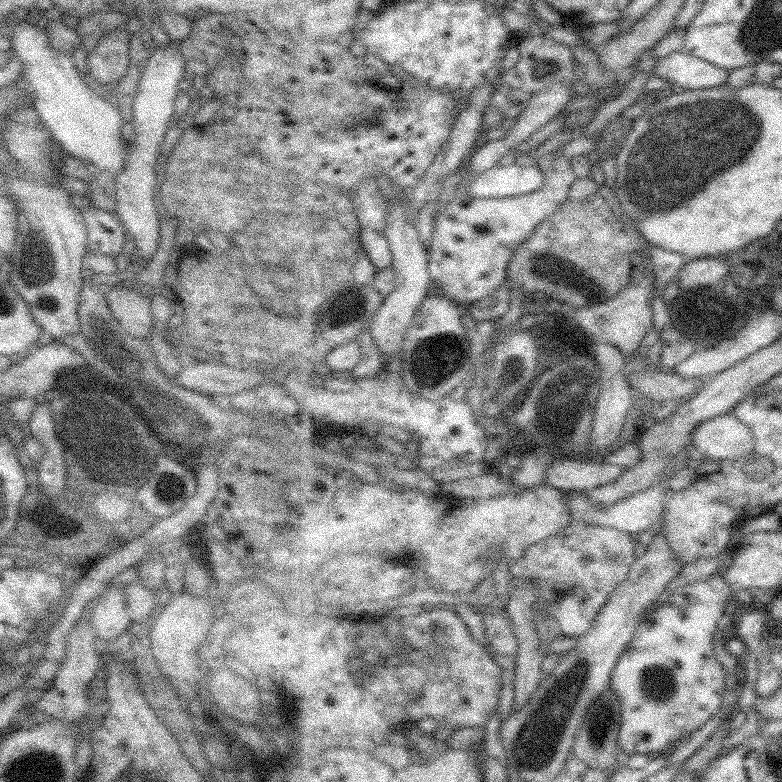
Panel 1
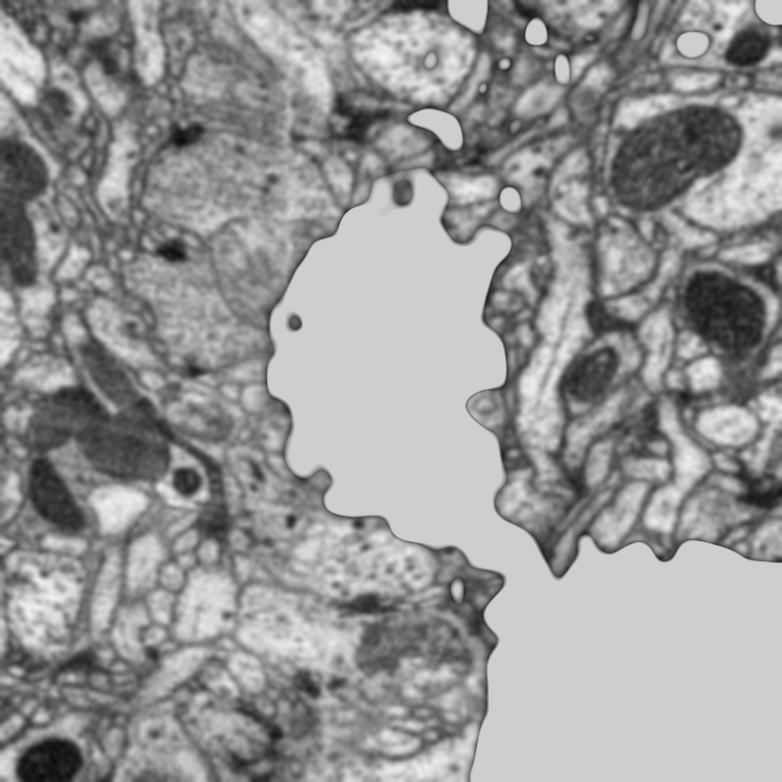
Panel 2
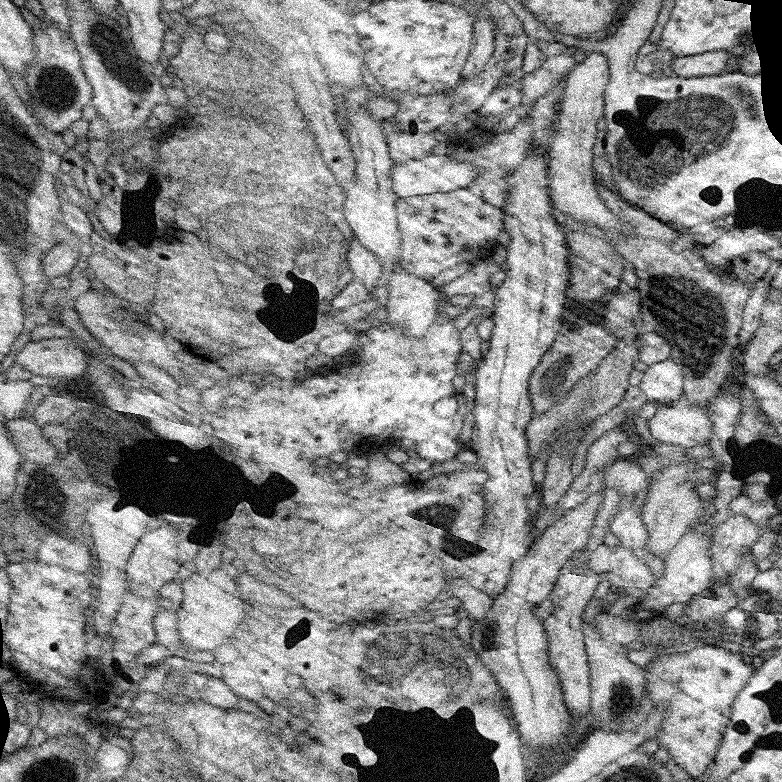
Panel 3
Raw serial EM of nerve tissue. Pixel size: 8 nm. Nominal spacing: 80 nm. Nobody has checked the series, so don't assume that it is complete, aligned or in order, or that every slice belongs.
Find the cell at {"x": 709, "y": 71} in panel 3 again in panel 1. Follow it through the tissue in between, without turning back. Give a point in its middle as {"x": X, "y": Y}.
{"x": 694, "y": 74}

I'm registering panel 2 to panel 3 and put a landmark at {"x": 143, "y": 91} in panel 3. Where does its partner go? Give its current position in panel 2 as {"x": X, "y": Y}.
{"x": 144, "y": 105}

